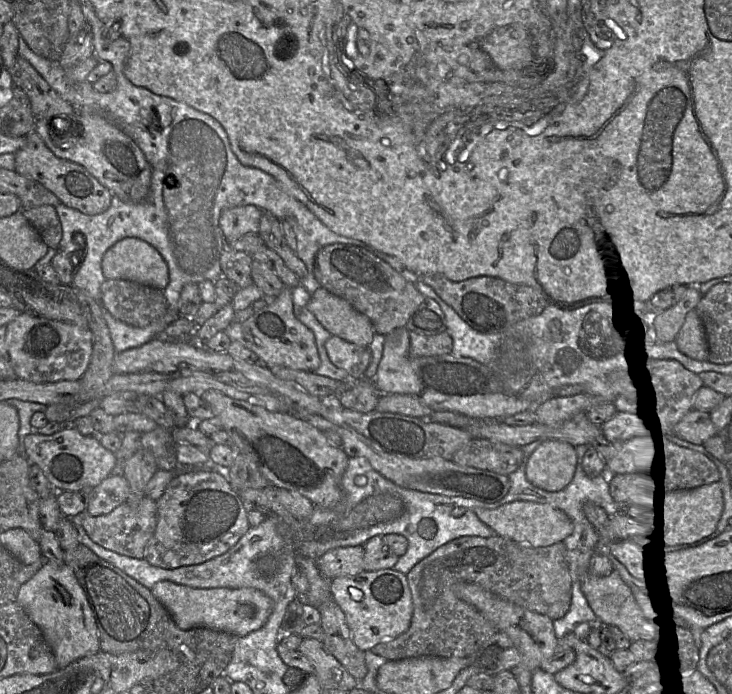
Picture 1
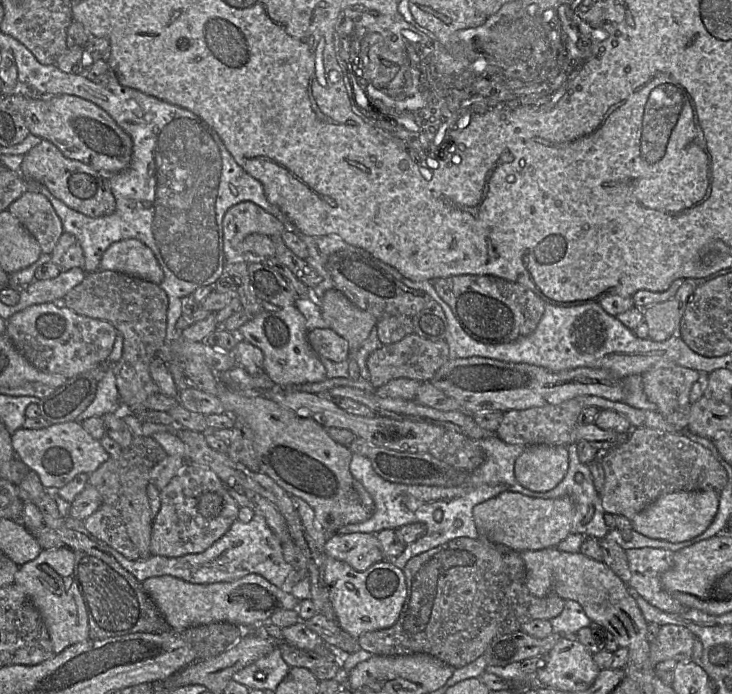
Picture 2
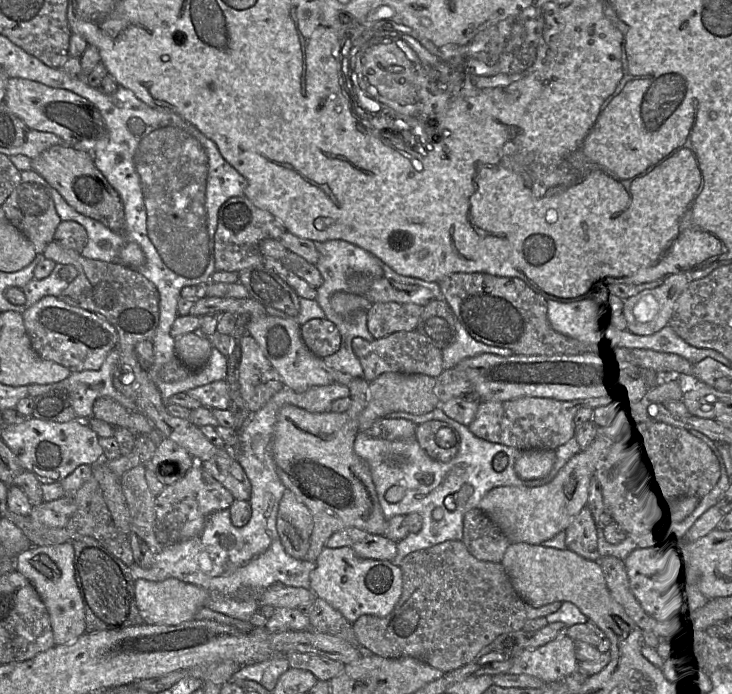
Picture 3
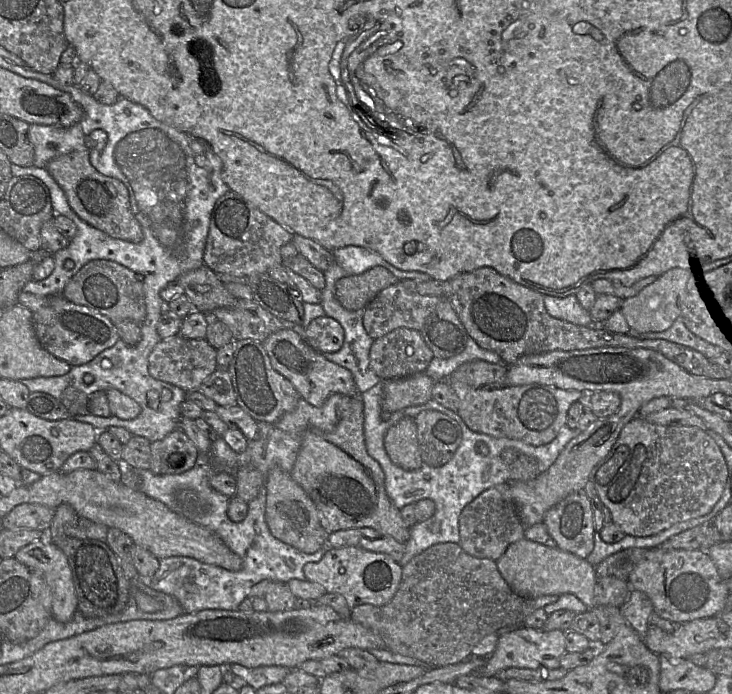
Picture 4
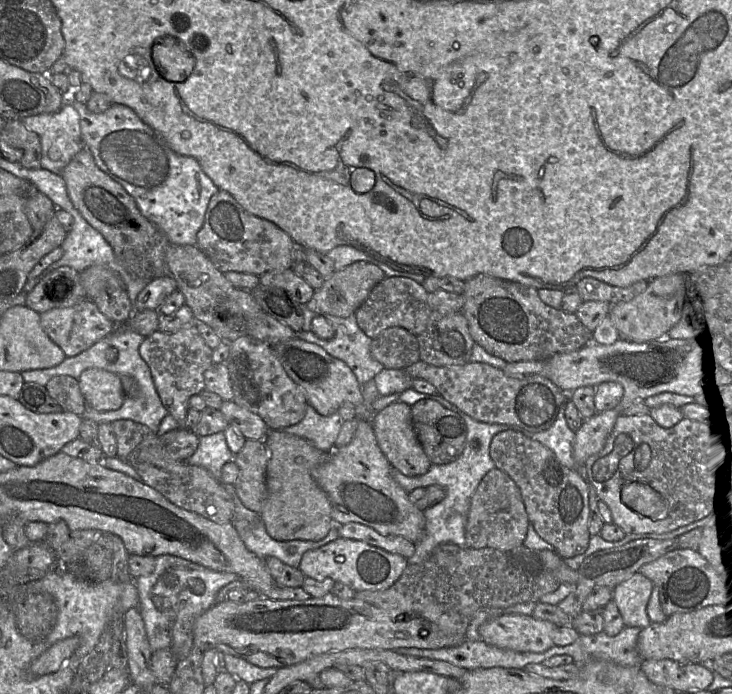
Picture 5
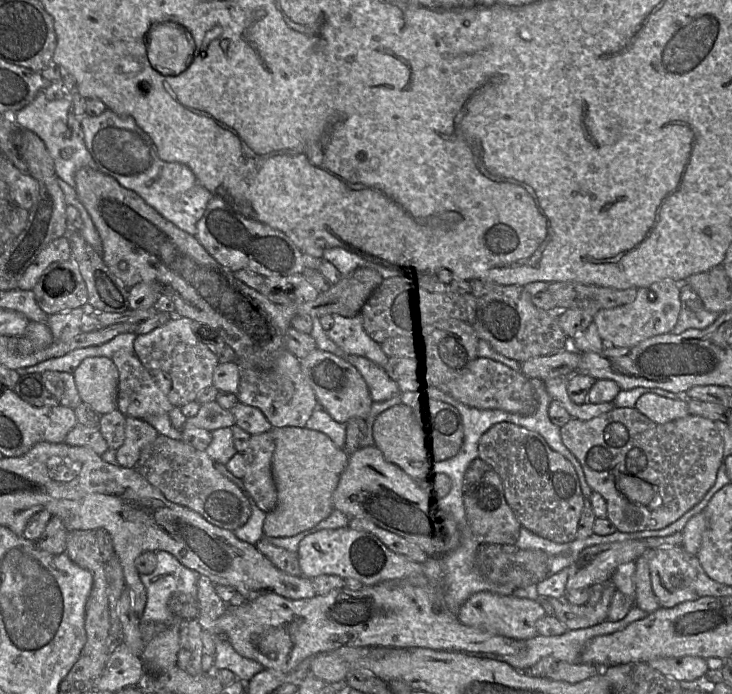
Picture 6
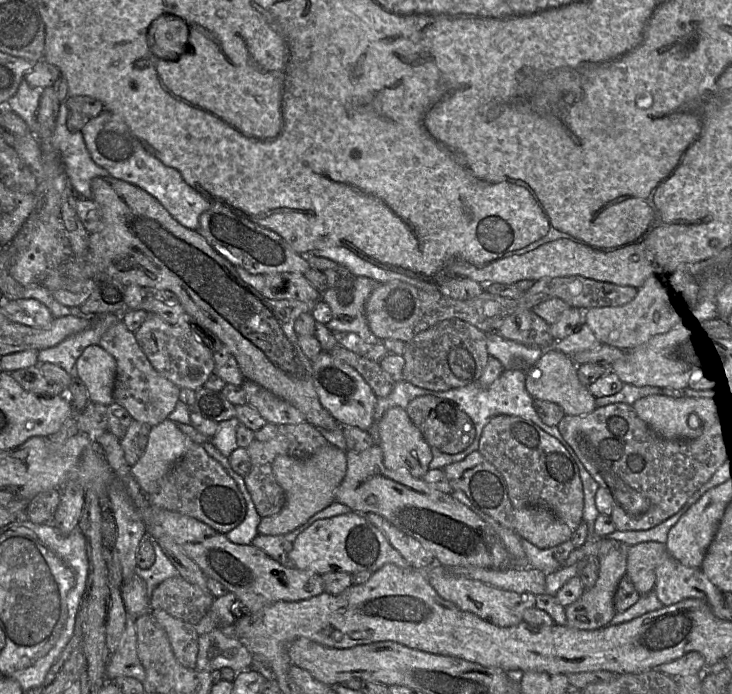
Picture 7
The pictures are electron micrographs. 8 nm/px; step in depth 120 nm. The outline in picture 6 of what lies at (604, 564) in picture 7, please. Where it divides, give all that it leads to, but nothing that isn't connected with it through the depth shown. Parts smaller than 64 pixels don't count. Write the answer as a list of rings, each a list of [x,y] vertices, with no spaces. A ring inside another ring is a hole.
[[[612,581],[603,585],[600,600],[594,605],[572,605],[564,598],[547,598],[550,602],[554,616],[566,626],[568,630],[589,628],[607,620],[608,611],[615,587]]]

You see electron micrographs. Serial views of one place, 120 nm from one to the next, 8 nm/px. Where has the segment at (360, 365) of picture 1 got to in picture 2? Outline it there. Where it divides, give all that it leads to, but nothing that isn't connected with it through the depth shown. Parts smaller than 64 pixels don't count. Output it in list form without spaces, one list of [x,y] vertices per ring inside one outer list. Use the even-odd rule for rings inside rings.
[[[331,328],[314,329],[308,332],[308,342],[318,357],[333,362],[342,362],[349,357],[349,344],[346,339]]]

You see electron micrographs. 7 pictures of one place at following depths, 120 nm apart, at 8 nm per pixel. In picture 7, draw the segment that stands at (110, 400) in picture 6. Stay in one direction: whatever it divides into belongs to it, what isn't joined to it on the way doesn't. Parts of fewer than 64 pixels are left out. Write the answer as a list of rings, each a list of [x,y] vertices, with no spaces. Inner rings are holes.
[[[100,345],[85,348],[76,361],[76,374],[87,388],[89,400],[109,406],[114,402],[114,357]]]

